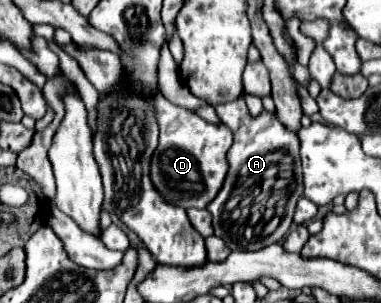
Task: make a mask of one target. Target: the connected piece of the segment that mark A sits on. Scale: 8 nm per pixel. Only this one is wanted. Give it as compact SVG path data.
M244 99L220 103L214 109L222 123L234 133L234 143L226 155L230 167L222 191L218 191L214 203L208 207L212 213L214 235L224 239L230 249L258 251L284 239L292 225L296 201L302 197L298 135L288 131L276 115L266 111L262 111L260 117L252 117Z

